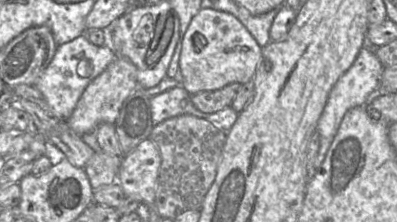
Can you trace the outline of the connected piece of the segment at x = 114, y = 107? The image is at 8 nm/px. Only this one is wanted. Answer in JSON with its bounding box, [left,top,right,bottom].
[66,56,141,135]

